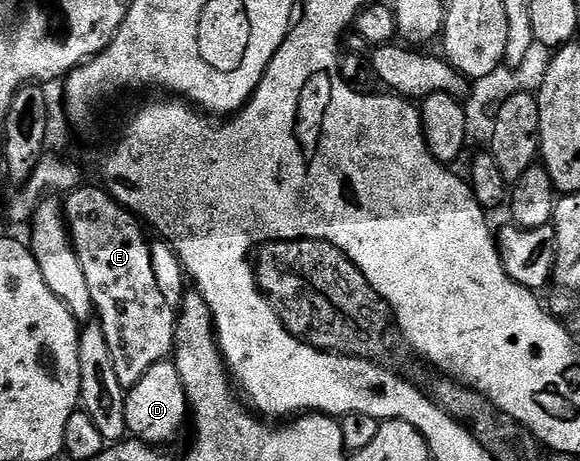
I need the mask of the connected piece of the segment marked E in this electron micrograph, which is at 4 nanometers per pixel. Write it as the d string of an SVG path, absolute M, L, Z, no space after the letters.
M81 185L66 195L63 204L72 244L78 253L78 261L82 261L82 273L86 273L90 297L96 306L95 318L102 325L102 333L106 333L106 341L110 344L110 357L114 357L118 381L122 381L125 389L133 387L142 381L142 377L146 377L146 373L150 373L150 369L154 369L154 365L165 362L173 354L177 308L171 307L162 297L162 289L158 289L158 280L154 278L152 243L144 236L145 228L141 220L100 185Z

